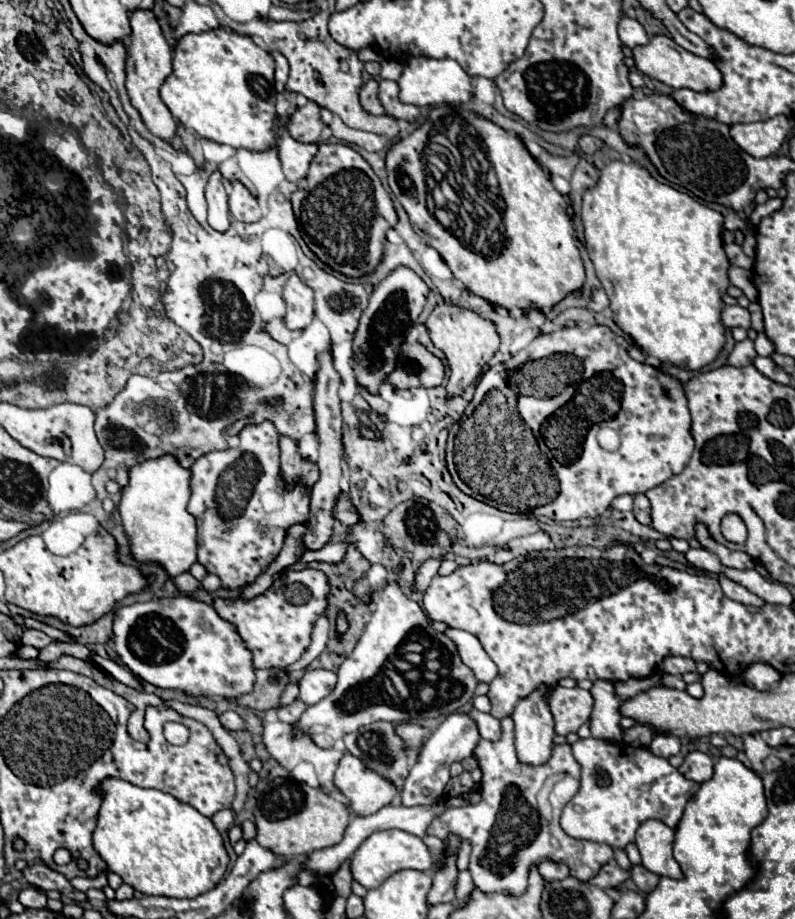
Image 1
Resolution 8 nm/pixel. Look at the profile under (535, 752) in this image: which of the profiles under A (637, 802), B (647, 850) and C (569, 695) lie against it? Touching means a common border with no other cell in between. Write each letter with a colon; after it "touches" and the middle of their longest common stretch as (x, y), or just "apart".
A: apart
B: apart
C: touches (551, 714)

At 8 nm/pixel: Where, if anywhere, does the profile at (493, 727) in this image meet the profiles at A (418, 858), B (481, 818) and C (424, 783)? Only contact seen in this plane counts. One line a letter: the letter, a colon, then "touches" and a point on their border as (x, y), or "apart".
A: apart
B: touches (498, 738)
C: touches (475, 722)

